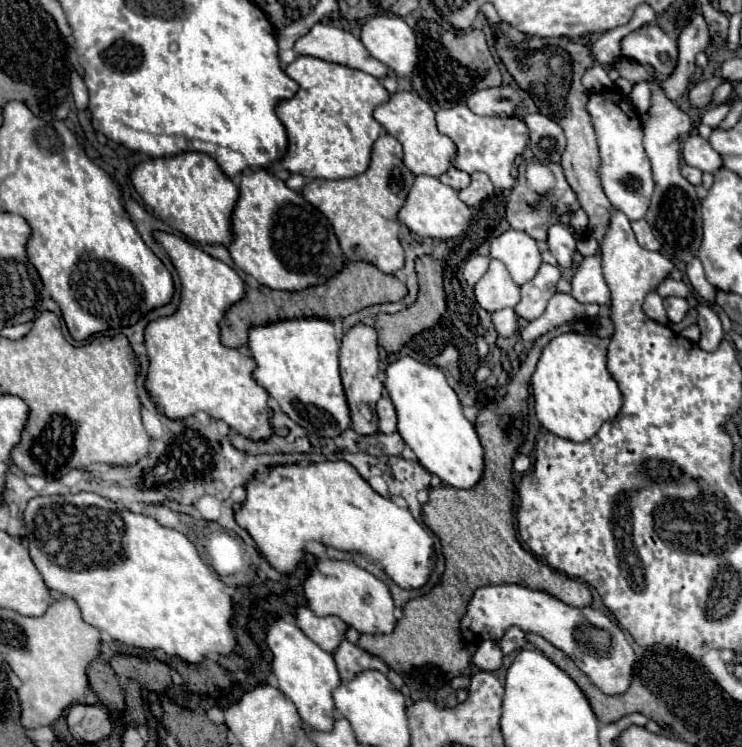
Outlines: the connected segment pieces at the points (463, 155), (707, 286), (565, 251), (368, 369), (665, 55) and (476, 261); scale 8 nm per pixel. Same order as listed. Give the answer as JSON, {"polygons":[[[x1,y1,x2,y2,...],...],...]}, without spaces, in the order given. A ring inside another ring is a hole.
{"polygons":[[[455,105,449,109,437,111,435,121,437,121,439,133,447,135,457,147,455,159,451,159,453,167,457,167,469,175,483,171,489,175,489,179,493,181,493,185,497,189,513,187,515,179,511,175,511,169,515,163,515,157,525,151,527,141,529,141,529,131,521,119,517,119,517,117,483,117,483,115,475,115,465,105]],[[697,257,687,265,687,277,689,277,689,283,691,283,693,291,695,291,705,303,713,303,717,289,707,281,705,271,703,271,703,265,701,265,701,261,699,261]],[[555,223,547,229,547,249,557,259,559,265,563,265,563,267,573,265,571,255,575,251,575,237,563,225]],[[357,323,343,335,341,353,339,353,339,369,341,369,341,381,343,381,347,405,351,411,351,429,359,435,375,435,377,433,375,403,383,395,383,383,379,381,377,331,371,325]],[[643,25,621,39,621,55,651,67,659,75,671,75,675,69,675,63,677,63,677,41,675,41,675,37,669,37,657,25]],[[473,255,473,257,465,263,465,271,463,271,465,281,467,281,469,285,475,285,475,283,483,277,483,273,487,271,487,267,489,267,489,257,485,257,485,255]]]}

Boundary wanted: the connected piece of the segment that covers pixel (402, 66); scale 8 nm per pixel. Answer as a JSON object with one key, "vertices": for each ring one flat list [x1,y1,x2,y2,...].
{"vertices":[[369,17,361,27,361,43,375,59,389,65,397,75,411,77,411,69,417,63,417,43,413,29,401,17]]}

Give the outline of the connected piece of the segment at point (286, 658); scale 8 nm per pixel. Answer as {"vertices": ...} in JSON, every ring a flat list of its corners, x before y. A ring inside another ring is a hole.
{"vertices":[[293,615,271,619,265,631,265,641,271,651,271,675,277,679,279,689,295,703,299,717,305,725,317,731,333,729,333,697,331,691,339,685,339,673,335,669,333,655,313,643,299,627]]}

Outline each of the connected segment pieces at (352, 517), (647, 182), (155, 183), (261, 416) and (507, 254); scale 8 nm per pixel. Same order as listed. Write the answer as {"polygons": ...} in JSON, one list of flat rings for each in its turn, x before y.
{"polygons":[[[323,461,309,465,273,465,267,471,265,479,249,479,245,483,245,501,235,509,235,521,243,527,255,541,259,553,269,561,279,573,291,573,305,553,307,541,319,541,341,551,361,551,367,553,383,571,405,589,421,587,431,569,431,549,433,539,429,533,415,521,409,509,395,505,391,499,381,497,371,489,371,485,355,471,347,461]],[[605,89,599,93,591,93,587,111,593,119,593,127,599,143,599,153,601,153,599,175,601,175,605,195,609,197,613,207,623,211,631,221,643,219,655,183,651,177,651,165,647,153,643,149,643,129,641,129,639,113,631,107,629,99,619,89]],[[187,151,173,157,155,157,139,163,131,171,131,181,141,199,159,217,181,231,187,239,197,243,221,243,231,241,231,211,239,197,237,185,221,171,217,161,207,153]],[[155,231,153,235,179,273,181,301,173,315,153,319,145,327,149,359,145,391,167,417,183,419,197,411,205,411,209,417,225,421,231,429,249,439,269,437,269,395,251,377,255,369,253,359,245,351,225,347,219,341,219,321,223,313,243,297,243,279,227,263,207,255,179,235,165,231]],[[507,229,491,241,491,257,505,263,517,285,533,279,541,265,537,241,527,233,515,229]]]}

